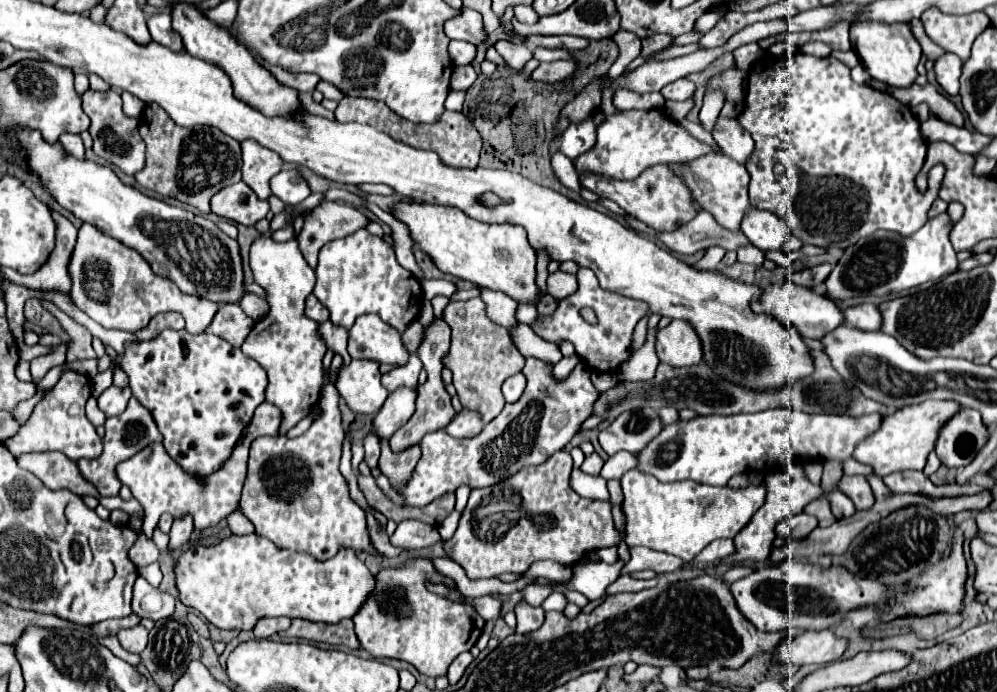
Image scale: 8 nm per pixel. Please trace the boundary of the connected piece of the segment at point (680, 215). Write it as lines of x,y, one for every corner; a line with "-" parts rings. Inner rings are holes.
652,165
632,181
616,181
584,171
584,175
580,177
580,185
598,193
600,197
616,201
626,213
634,215
656,231
676,231
698,213
696,207
692,207
692,199
688,199
688,191
684,191
684,183
680,183
680,179
676,179
676,175
668,171
668,165

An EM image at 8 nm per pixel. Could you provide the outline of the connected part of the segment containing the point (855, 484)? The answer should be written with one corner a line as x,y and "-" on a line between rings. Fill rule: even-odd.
844,475
838,483
836,483
836,489
842,491
844,495
848,495
856,509
870,509
874,505
874,493
868,485
868,479
862,477
862,475
856,475
856,477
848,477

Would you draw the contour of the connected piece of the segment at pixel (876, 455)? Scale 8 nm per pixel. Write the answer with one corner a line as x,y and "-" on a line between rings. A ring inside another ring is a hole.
924,401
920,405
904,405
896,413
886,415
880,431
858,443
854,459
874,467
878,477
890,475
892,471
904,469
924,469
930,451
934,451
940,429
960,411
960,403
954,401

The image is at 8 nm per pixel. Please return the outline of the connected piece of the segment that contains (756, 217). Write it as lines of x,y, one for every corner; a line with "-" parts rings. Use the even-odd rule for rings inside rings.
754,207
744,215
740,229
750,239
750,243
762,251
782,249
784,241
788,239
788,229
780,219
776,219
776,215

